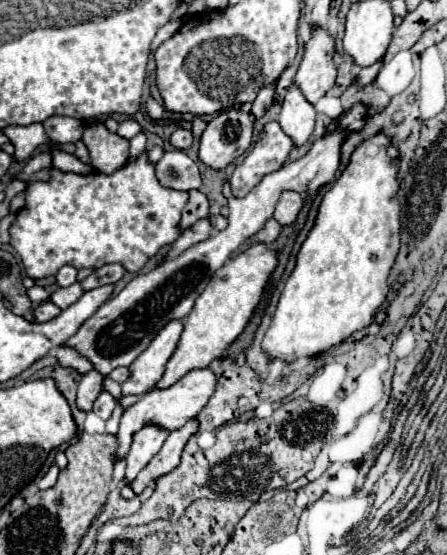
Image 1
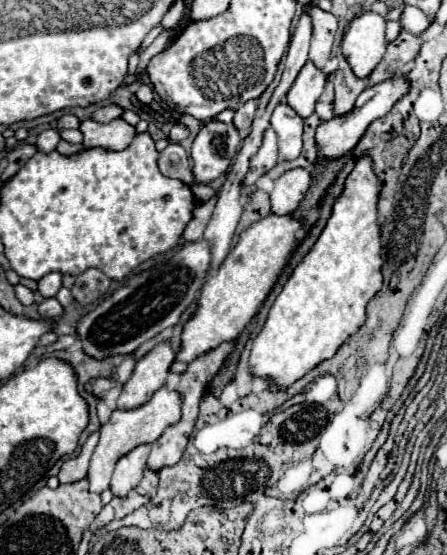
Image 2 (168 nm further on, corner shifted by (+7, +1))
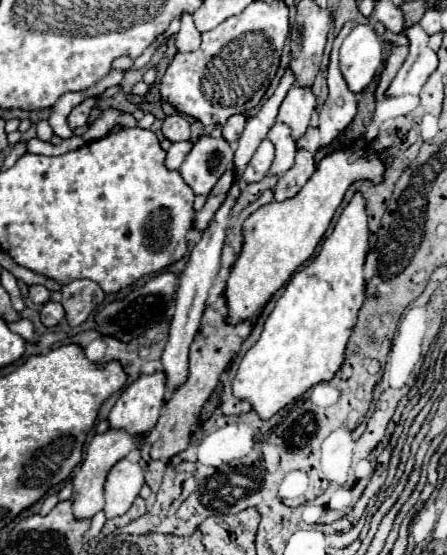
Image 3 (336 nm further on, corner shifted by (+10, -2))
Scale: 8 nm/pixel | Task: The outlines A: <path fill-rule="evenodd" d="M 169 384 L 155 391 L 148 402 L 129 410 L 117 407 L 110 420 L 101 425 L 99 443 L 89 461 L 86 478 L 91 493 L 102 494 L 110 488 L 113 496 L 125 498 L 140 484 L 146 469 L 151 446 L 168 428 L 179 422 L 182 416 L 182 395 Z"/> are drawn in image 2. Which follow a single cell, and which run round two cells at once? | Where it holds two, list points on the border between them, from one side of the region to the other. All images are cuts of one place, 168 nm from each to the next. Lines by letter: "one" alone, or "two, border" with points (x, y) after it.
A: two, border (151, 445), (149, 443), (140, 443), (127, 451), (116, 462), (109, 481), (110, 487)

